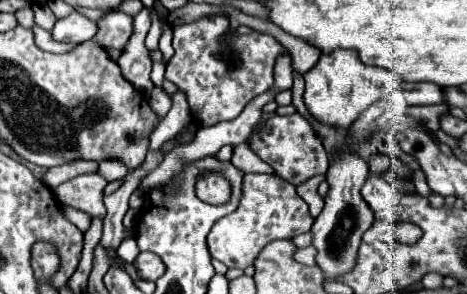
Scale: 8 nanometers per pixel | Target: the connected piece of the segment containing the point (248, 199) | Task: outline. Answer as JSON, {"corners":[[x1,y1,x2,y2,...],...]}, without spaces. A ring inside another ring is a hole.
{"corners":[[245,175,243,197,235,213,219,219,213,225,207,245,213,259,227,267,247,269,257,259,259,251,275,239,293,239,311,229,313,221,307,203,297,195,295,187,277,175]]}

